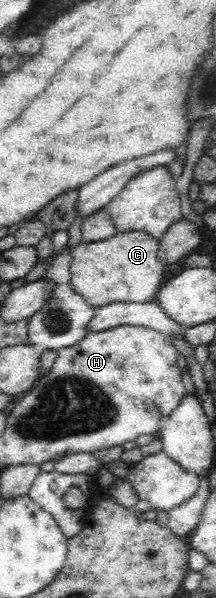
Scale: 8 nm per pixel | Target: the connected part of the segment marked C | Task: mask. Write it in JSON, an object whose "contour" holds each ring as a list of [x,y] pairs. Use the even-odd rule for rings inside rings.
{"contour":[[[145,231],[116,232],[102,241],[80,242],[71,249],[71,286],[97,308],[109,303],[156,301],[165,278],[164,261],[158,258],[160,240]]]}

